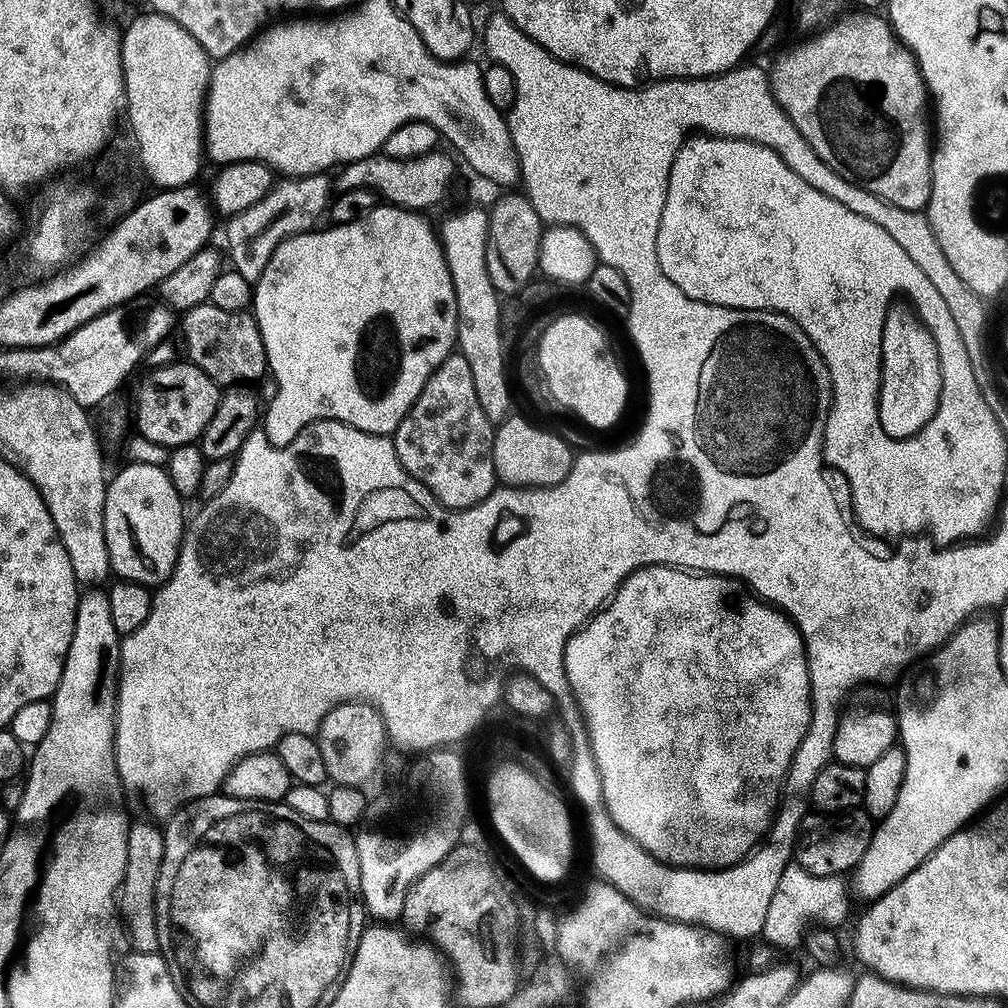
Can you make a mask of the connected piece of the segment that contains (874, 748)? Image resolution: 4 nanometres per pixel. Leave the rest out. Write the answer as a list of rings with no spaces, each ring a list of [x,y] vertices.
[[[861,686],[847,697],[836,726],[832,754],[837,761],[852,767],[866,769],[898,740],[898,725],[893,701],[880,686]]]

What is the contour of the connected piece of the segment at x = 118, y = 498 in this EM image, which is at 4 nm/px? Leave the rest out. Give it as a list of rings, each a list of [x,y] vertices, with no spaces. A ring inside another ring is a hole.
[[[126,463],[124,469],[106,484],[104,499],[104,537],[110,569],[119,579],[139,584],[165,584],[176,568],[180,540],[184,537],[185,501],[174,490],[167,467]]]

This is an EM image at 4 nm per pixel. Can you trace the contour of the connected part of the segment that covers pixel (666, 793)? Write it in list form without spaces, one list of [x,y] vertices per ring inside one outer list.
[[[652,564],[648,568],[638,568],[635,572],[629,574],[623,582],[620,583],[620,589],[612,595],[611,600],[603,605],[601,611],[597,612],[584,627],[579,628],[568,640],[564,652],[565,674],[568,675],[568,684],[571,688],[571,694],[575,696],[580,707],[580,713],[583,716],[584,727],[587,729],[589,746],[592,748],[592,758],[596,768],[596,774],[600,777],[602,794],[605,801],[614,804],[614,819],[626,835],[638,846],[646,849],[656,860],[663,860],[666,864],[679,866],[682,868],[706,868],[715,870],[717,868],[729,868],[743,860],[749,852],[753,851],[765,839],[766,833],[772,826],[773,819],[778,811],[778,805],[782,799],[782,789],[786,784],[788,767],[802,742],[806,738],[806,730],[810,726],[812,717],[812,699],[810,698],[810,674],[808,673],[808,663],[806,662],[806,650],[804,649],[804,639],[800,632],[792,624],[790,617],[785,616],[778,608],[771,604],[765,604],[758,600],[740,600],[740,588],[736,584],[728,584],[728,580],[688,580],[688,576],[680,576],[680,572],[660,572],[660,566]]]

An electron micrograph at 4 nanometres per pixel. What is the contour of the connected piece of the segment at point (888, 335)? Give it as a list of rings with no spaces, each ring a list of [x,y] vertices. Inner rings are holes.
[[[889,307],[882,330],[881,386],[877,400],[881,427],[887,434],[904,436],[912,428],[920,428],[936,404],[936,388],[940,388],[940,376],[936,376],[936,352],[932,352],[932,338],[924,323],[916,317],[911,307]]]

